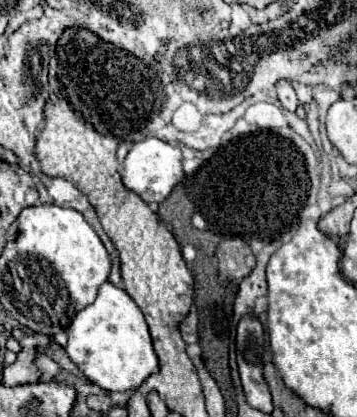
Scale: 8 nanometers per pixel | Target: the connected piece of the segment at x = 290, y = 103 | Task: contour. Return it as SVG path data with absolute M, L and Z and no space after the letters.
M279 80L275 84L275 90L277 90L277 96L279 96L279 102L289 110L289 112L295 112L299 100L295 96L295 88L293 88L293 82L289 80Z

